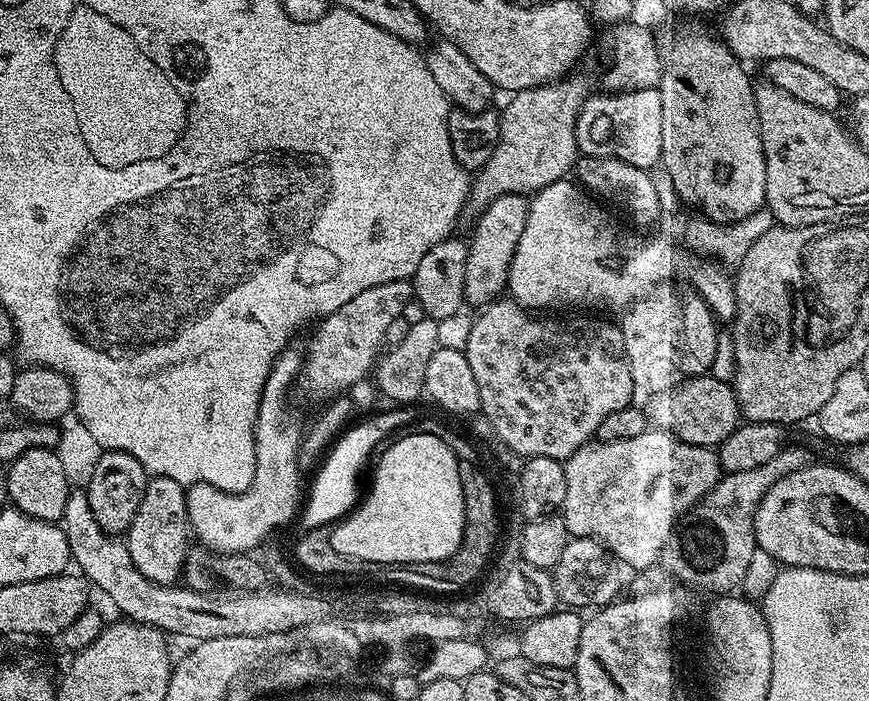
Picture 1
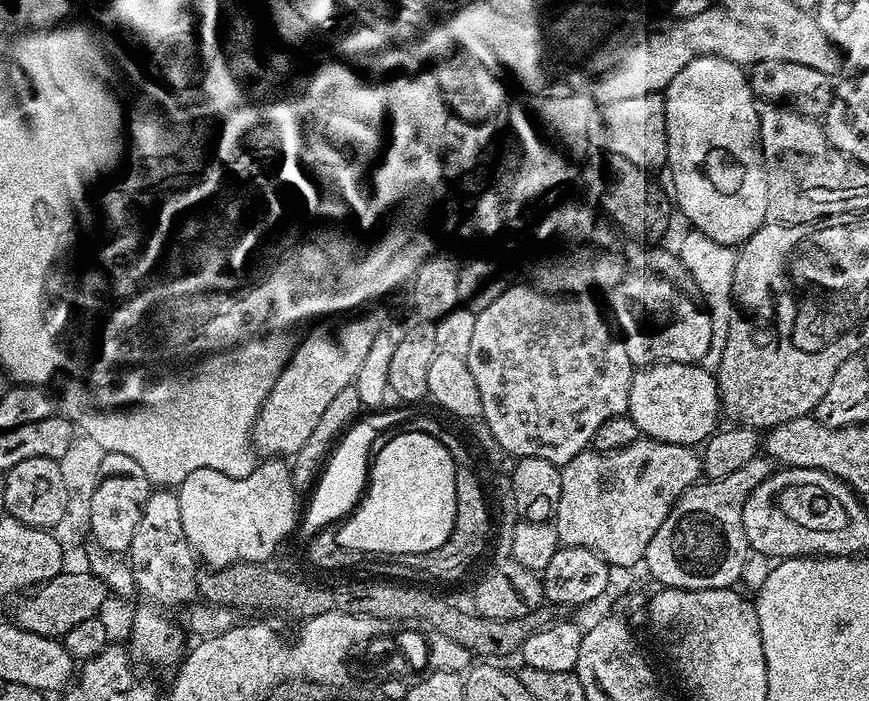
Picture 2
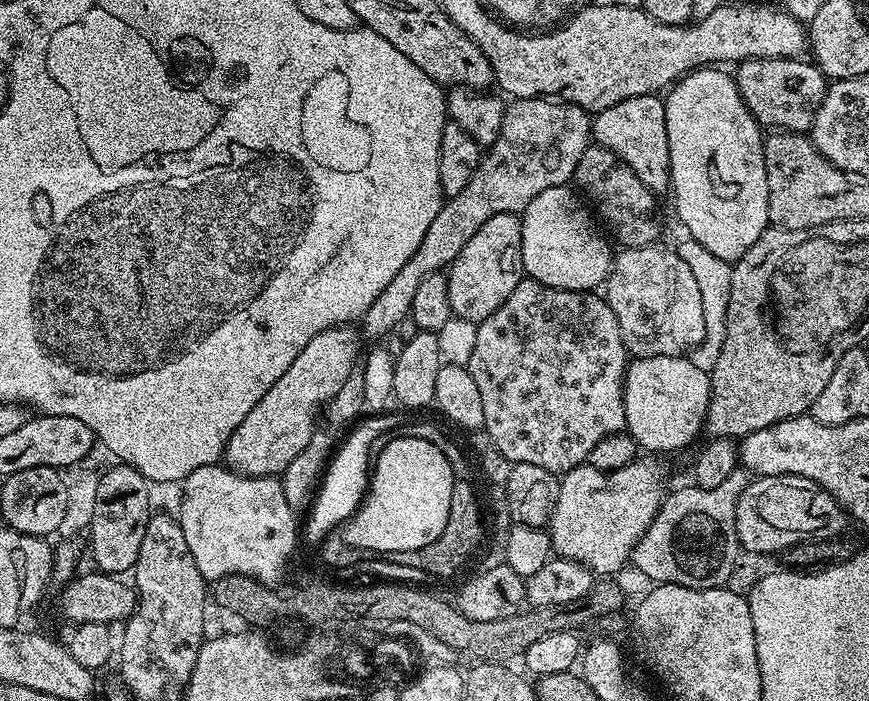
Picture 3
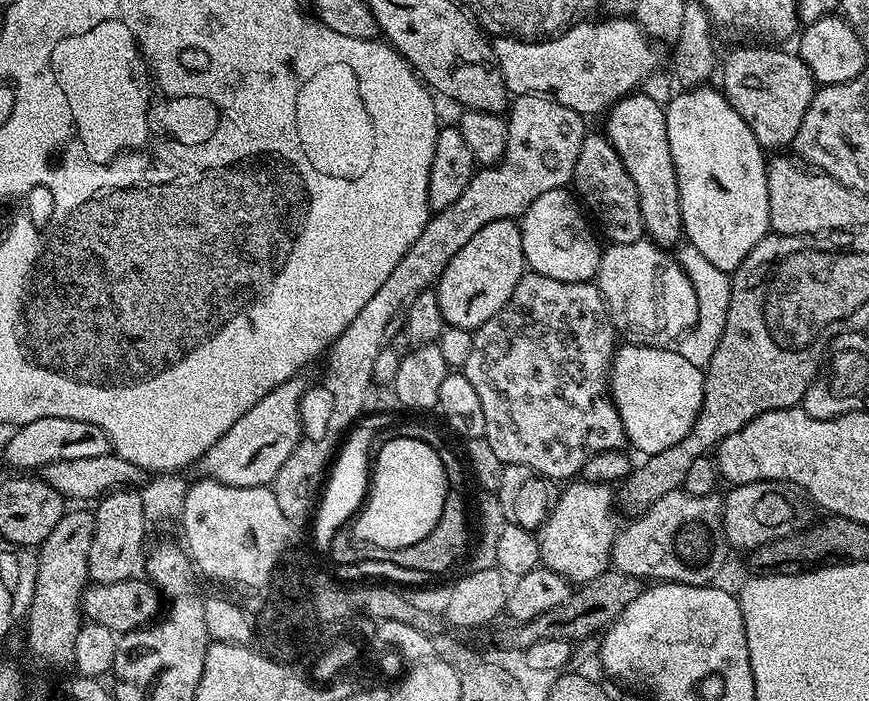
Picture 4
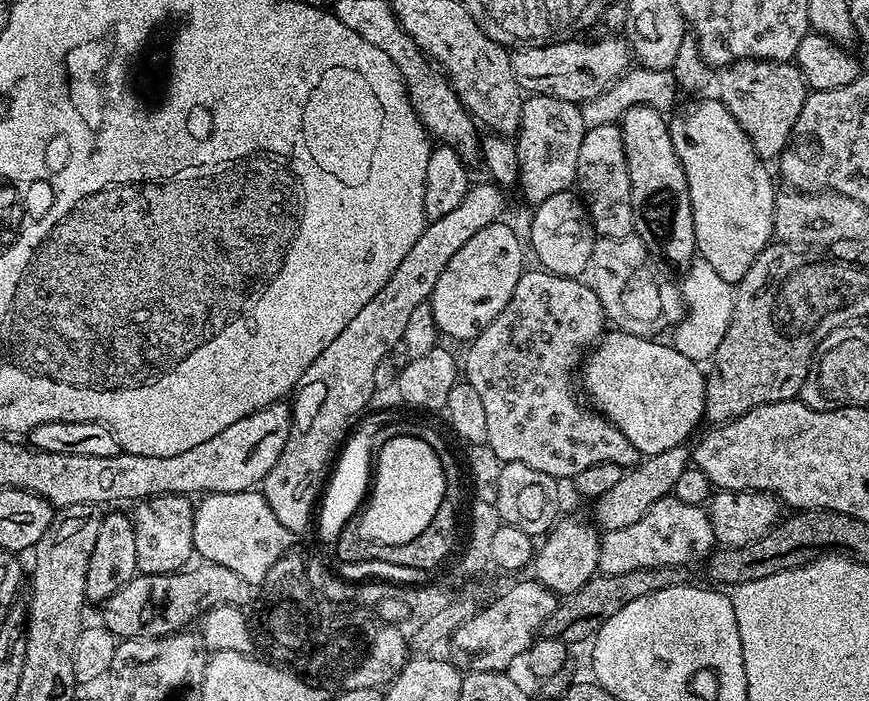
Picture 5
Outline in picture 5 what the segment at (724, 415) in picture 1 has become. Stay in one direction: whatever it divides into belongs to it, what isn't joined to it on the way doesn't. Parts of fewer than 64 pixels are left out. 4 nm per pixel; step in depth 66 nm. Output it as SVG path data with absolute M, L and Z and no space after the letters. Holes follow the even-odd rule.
M608 330L583 361L582 388L583 391L584 388L588 391L587 399L595 411L618 430L622 430L622 434L626 434L626 438L630 438L632 445L644 456L653 456L662 454L662 450L684 444L687 436L702 424L706 376L702 368L700 372L700 368L697 361L686 358L686 354L678 354L678 350L671 343L647 336L635 336L629 332Z

